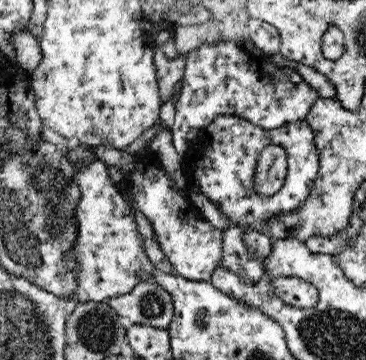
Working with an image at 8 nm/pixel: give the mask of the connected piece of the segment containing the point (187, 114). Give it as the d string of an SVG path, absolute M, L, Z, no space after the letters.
M248 36L201 45L185 56L182 88L174 105L174 125L170 129L174 146L182 156L191 149L188 131L208 126L217 116L235 113L263 129L277 129L303 120L319 98L316 89L300 73L274 65L272 56L253 45Z

